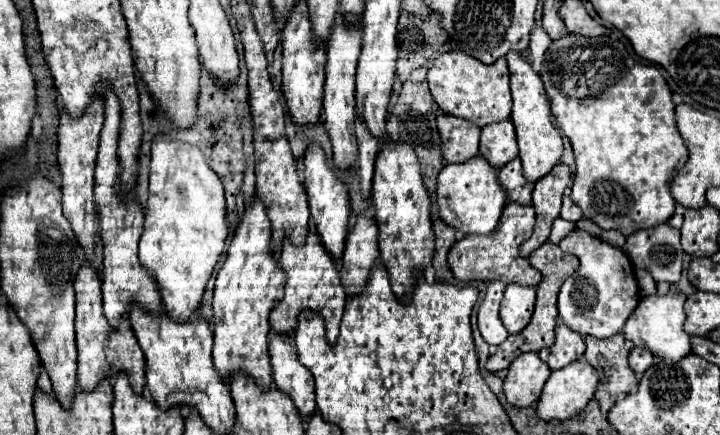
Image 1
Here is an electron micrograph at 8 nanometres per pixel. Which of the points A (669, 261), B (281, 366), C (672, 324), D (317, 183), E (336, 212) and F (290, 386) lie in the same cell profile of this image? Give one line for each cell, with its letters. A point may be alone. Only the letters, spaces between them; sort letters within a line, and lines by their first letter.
A
B F
C
D E

